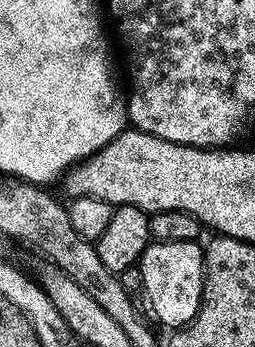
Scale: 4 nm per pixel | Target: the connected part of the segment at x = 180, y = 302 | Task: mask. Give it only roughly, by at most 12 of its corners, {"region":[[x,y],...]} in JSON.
{"region":[[149,242],[139,261],[147,306],[186,327],[204,292],[204,247]]}

